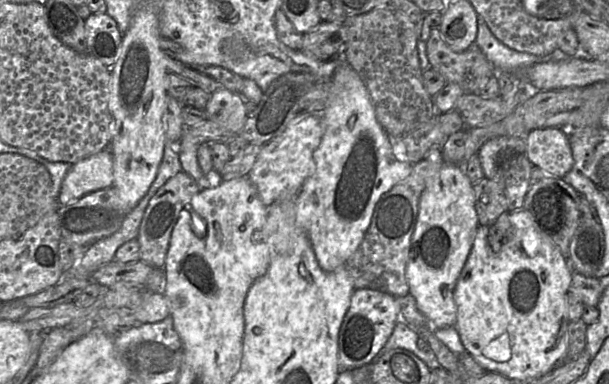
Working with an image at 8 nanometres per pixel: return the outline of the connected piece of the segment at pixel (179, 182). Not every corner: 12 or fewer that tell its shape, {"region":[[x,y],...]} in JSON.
{"region":[[184,171],[158,189],[137,235],[139,260],[164,267],[180,212],[200,190]]}

